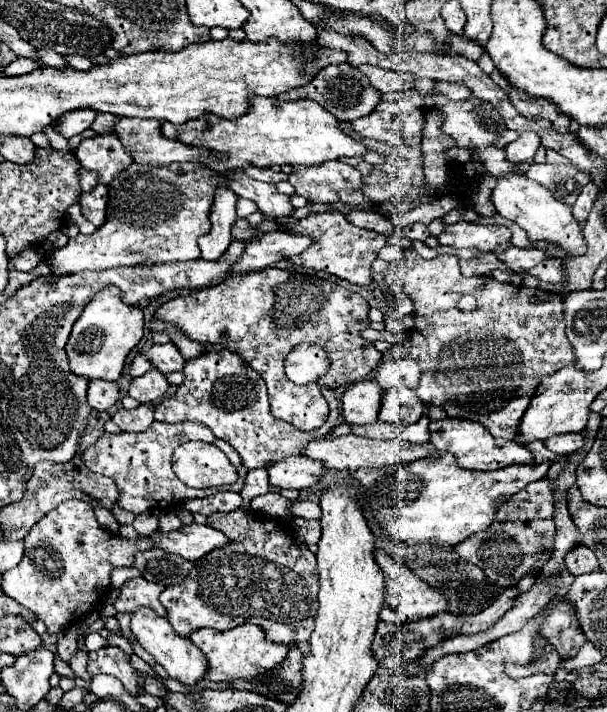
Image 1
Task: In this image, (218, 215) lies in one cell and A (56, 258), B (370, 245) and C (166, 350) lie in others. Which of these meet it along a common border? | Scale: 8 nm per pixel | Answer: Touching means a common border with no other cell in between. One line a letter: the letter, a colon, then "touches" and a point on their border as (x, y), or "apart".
A: touches (209, 219)
B: apart
C: apart

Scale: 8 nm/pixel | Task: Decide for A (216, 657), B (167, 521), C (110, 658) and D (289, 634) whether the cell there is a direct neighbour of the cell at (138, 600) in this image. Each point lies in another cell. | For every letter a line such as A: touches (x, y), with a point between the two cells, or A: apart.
A: apart
B: apart
C: apart
D: touches (162, 603)

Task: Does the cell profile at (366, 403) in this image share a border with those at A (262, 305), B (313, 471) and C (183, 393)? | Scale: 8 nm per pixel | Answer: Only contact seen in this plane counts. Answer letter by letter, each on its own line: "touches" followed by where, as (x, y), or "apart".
A: touches (354, 383)
B: apart
C: touches (339, 407)

